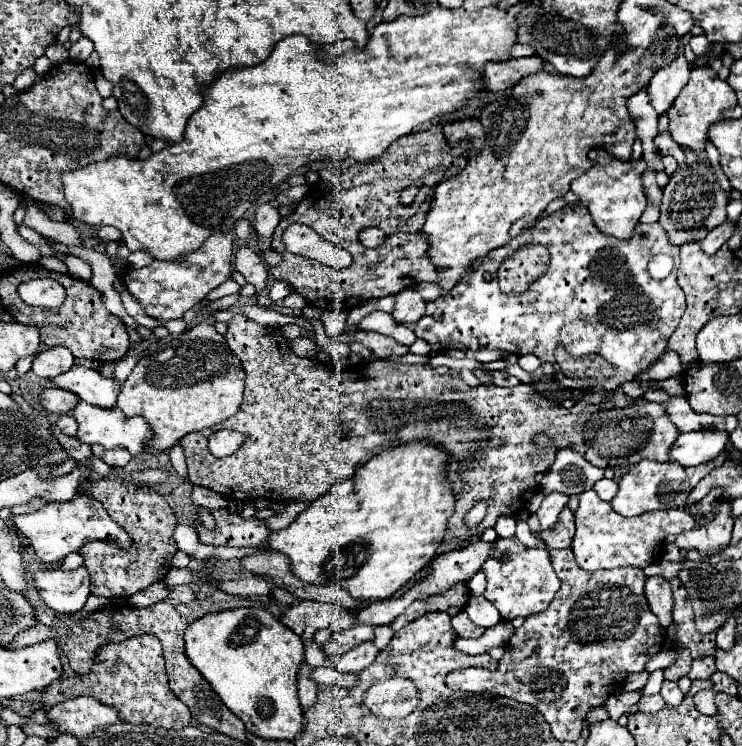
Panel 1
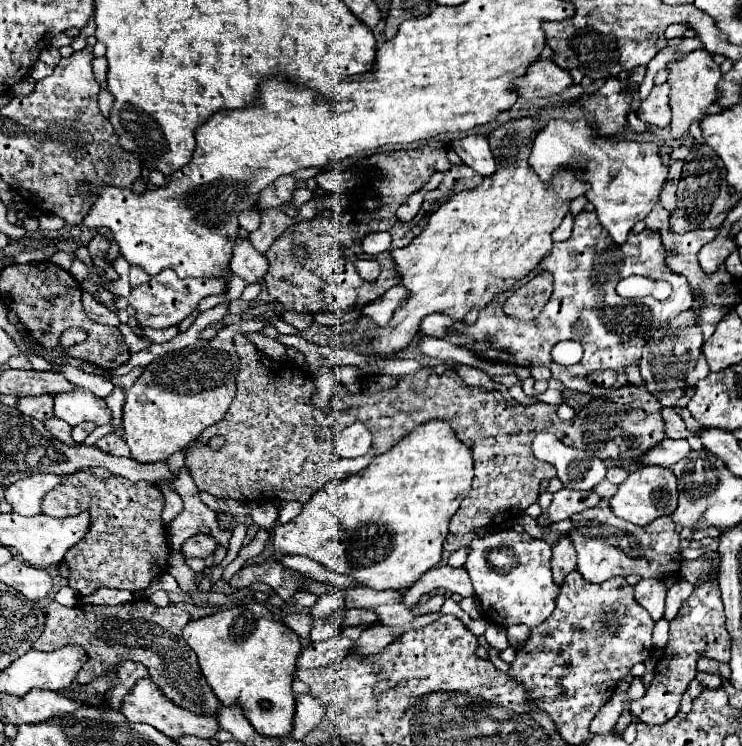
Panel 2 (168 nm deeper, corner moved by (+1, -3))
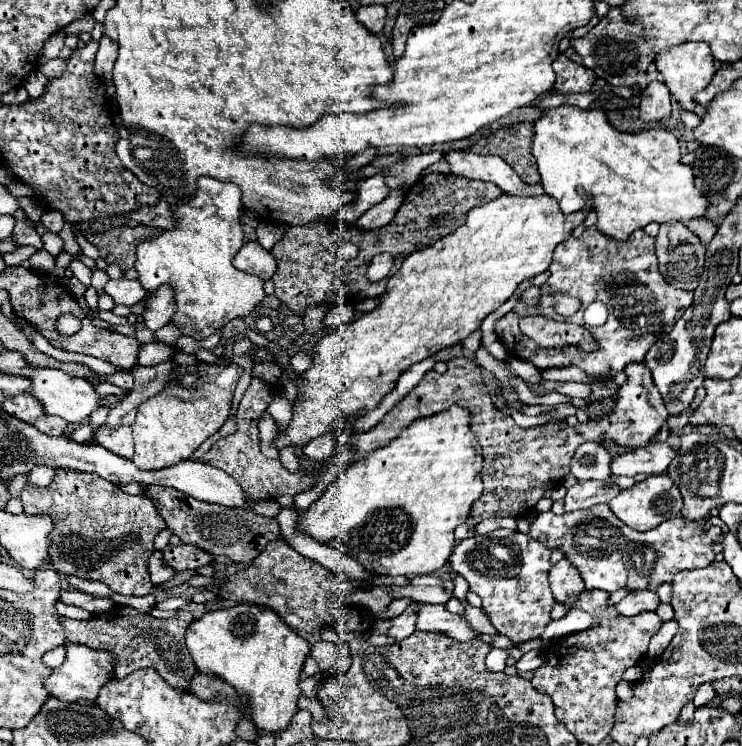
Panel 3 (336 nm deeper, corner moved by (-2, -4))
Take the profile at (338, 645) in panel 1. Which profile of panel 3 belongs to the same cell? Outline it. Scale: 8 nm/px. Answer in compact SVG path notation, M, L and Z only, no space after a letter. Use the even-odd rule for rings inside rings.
M317 641L313 647L311 647L311 653L309 653L321 671L329 671L333 667L333 663L337 661L337 649L333 643L329 641Z

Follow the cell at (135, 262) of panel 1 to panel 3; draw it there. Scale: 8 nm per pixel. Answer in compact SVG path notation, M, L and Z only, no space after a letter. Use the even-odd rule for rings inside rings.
M121 277L117 281L107 281L107 285L103 287L103 291L109 297L113 297L115 303L121 303L121 305L127 305L127 307L143 301L145 295L147 295L145 289L141 287L141 283L137 279L135 281L129 281L125 277Z

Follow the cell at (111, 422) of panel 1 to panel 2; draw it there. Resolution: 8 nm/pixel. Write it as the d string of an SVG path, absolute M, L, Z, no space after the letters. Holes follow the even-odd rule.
M84 388L56 394L54 414L70 426L78 426L82 422L94 422L98 426L104 426L112 422L112 410L106 406L106 402Z

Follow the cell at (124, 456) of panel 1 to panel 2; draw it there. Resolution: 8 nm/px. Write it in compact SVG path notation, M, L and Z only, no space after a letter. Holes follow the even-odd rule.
M112 432L112 434L104 436L104 438L100 438L96 442L96 448L100 448L102 452L108 452L112 456L130 456L130 448L124 442L124 438L122 438L120 432Z

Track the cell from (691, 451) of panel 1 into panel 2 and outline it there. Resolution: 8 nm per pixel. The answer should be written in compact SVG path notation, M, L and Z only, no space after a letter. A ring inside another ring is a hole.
M666 438L656 448L652 448L650 452L646 452L644 458L642 458L642 462L644 464L658 464L658 466L664 466L664 468L672 468L674 464L678 464L688 454L690 454L688 440Z

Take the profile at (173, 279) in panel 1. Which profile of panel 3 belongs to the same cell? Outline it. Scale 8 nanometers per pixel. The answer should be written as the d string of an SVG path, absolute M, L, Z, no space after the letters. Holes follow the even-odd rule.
M169 285L159 287L159 291L153 297L145 297L145 303L147 311L143 313L143 321L149 331L157 331L171 321L171 315L175 313L175 301L173 289Z

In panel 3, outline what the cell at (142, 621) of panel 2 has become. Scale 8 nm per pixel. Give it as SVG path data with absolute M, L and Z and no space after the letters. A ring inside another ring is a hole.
M115 605L111 611L93 615L89 621L63 619L67 641L81 643L91 649L105 649L115 653L115 679L123 679L139 667L155 669L171 687L189 691L189 679L195 673L193 659L185 647L185 629L193 621L189 611L179 611L171 619L155 619L149 613L139 613L131 607Z

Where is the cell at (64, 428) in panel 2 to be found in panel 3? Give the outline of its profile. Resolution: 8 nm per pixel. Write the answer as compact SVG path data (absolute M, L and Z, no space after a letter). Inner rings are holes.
M43 415L43 417L37 417L37 419L33 421L33 425L35 425L41 433L47 433L47 435L51 435L51 437L61 437L63 431L65 431L67 421L59 419L59 417L55 417L55 415Z

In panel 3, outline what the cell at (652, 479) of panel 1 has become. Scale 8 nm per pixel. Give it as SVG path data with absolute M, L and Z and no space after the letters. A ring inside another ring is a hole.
M663 473L663 475L651 475L645 481L635 483L631 489L623 489L615 499L609 501L609 507L625 525L637 531L649 531L659 523L677 517L681 513L683 499L677 485L669 479L669 475Z

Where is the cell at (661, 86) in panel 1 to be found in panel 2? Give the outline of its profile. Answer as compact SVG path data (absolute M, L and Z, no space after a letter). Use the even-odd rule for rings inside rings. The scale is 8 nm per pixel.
M668 84L654 86L650 96L640 104L638 108L638 118L646 122L648 126L660 126L666 128L670 124L670 106L668 106L668 94L670 88Z

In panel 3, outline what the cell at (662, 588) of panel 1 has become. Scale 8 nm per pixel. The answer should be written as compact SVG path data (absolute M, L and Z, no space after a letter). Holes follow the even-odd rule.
M631 591L623 601L615 605L619 617L633 617L643 611L655 611L659 607L659 597L655 591Z

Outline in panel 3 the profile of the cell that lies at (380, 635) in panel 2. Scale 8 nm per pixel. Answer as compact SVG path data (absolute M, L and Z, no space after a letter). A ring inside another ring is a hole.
M415 601L405 609L403 615L389 621L375 621L373 633L387 633L393 641L407 639L415 631Z

